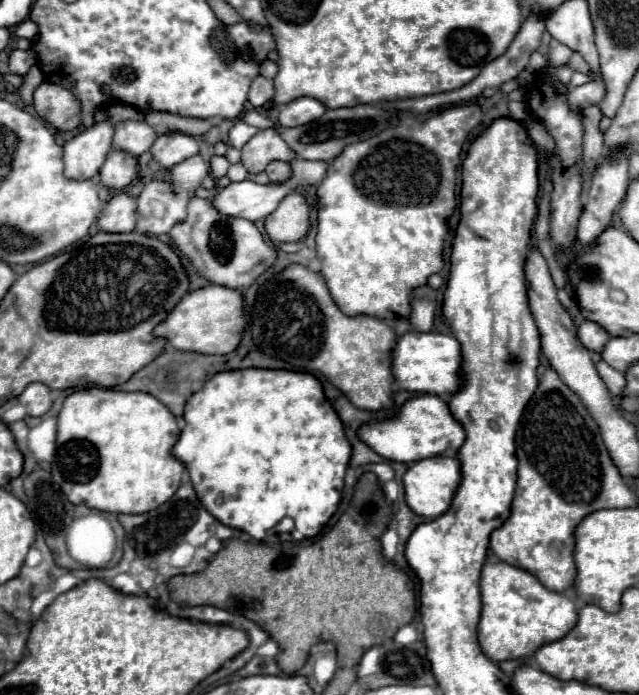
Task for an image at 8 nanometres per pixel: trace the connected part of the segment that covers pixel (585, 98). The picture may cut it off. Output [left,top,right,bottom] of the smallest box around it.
[567,79,605,113]

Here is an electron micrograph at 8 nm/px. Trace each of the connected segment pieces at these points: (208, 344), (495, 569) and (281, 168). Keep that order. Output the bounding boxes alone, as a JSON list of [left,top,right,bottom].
[[155,285,247,355],[477,563,577,663],[265,161,293,183]]

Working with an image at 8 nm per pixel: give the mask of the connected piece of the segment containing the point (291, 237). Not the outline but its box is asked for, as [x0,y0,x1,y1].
[265,193,311,241]

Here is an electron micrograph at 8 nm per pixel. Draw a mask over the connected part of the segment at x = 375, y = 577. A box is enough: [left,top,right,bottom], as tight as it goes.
[167,473,417,673]

